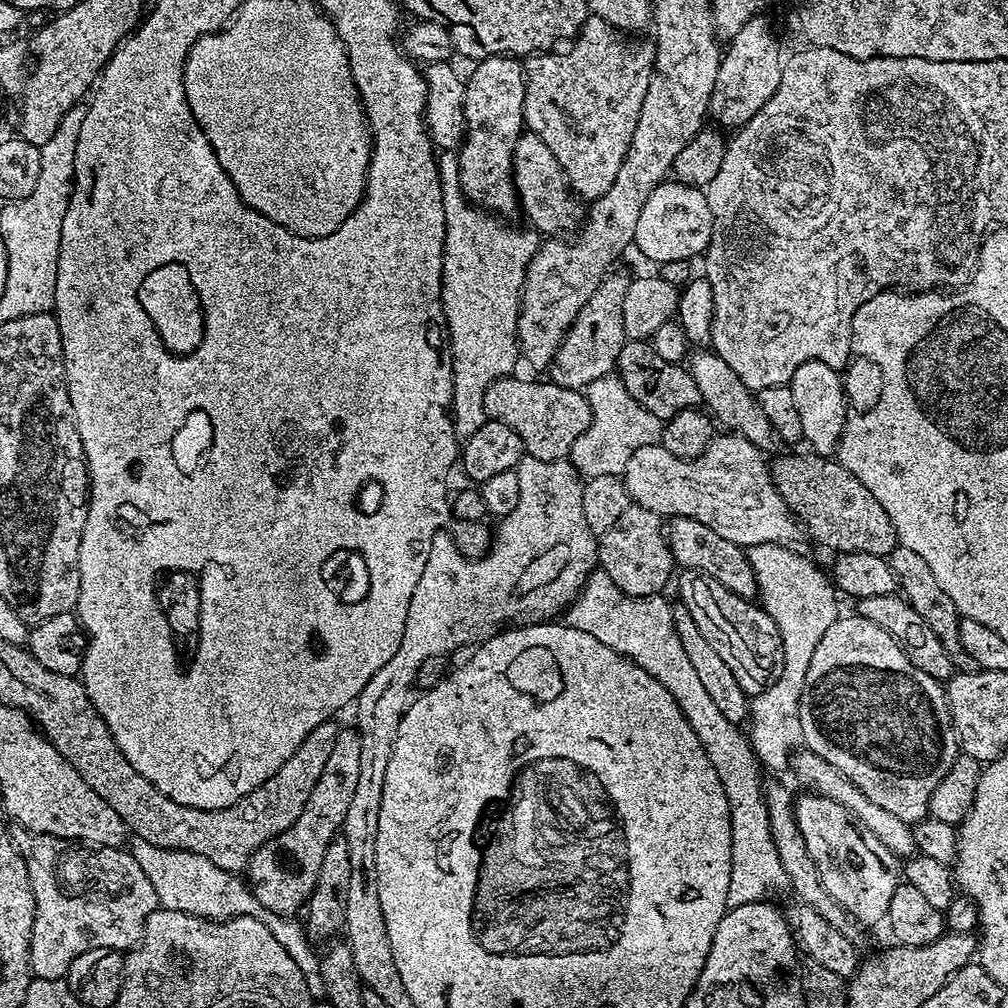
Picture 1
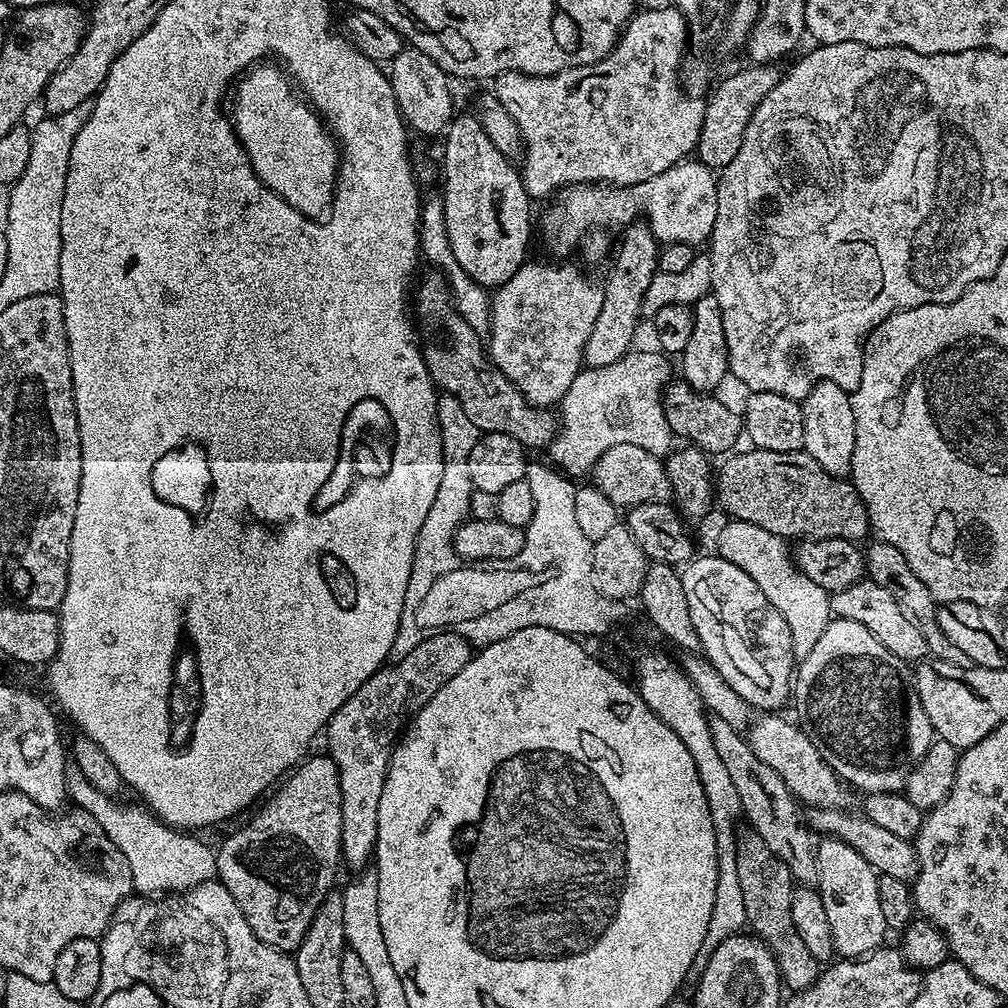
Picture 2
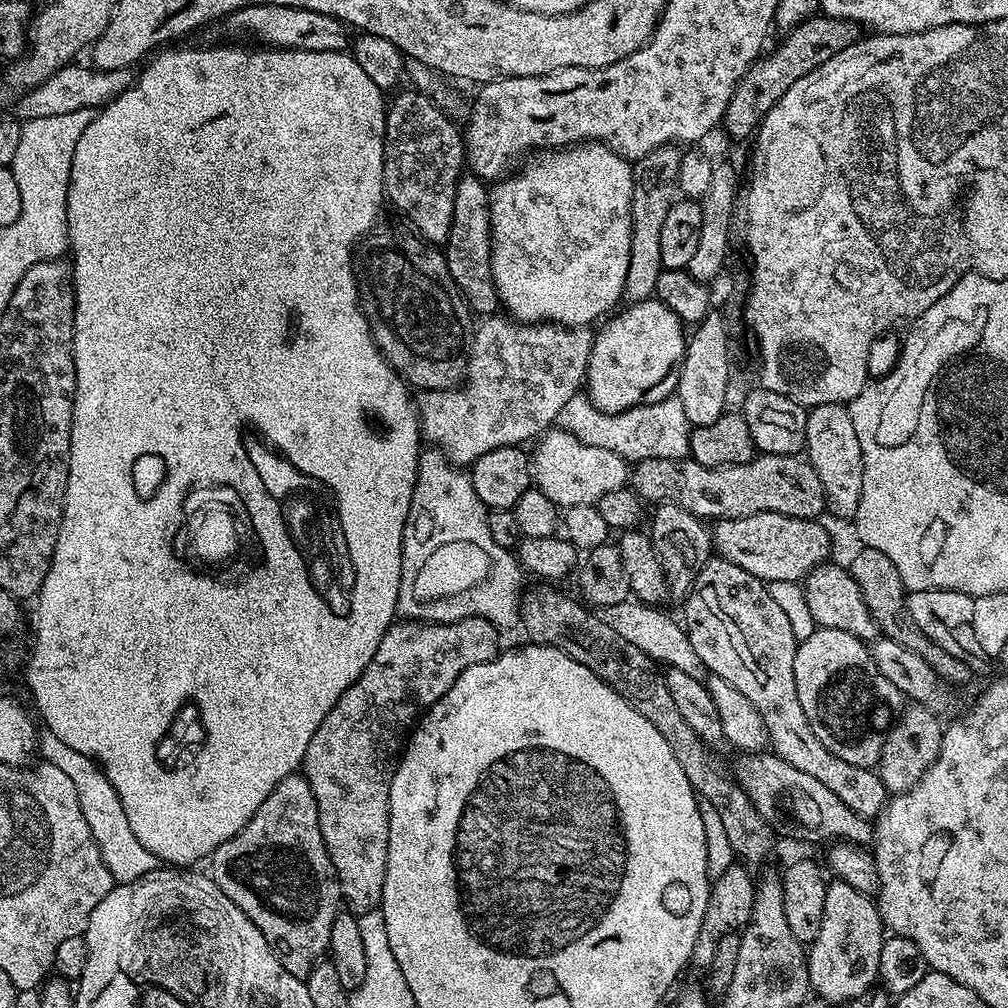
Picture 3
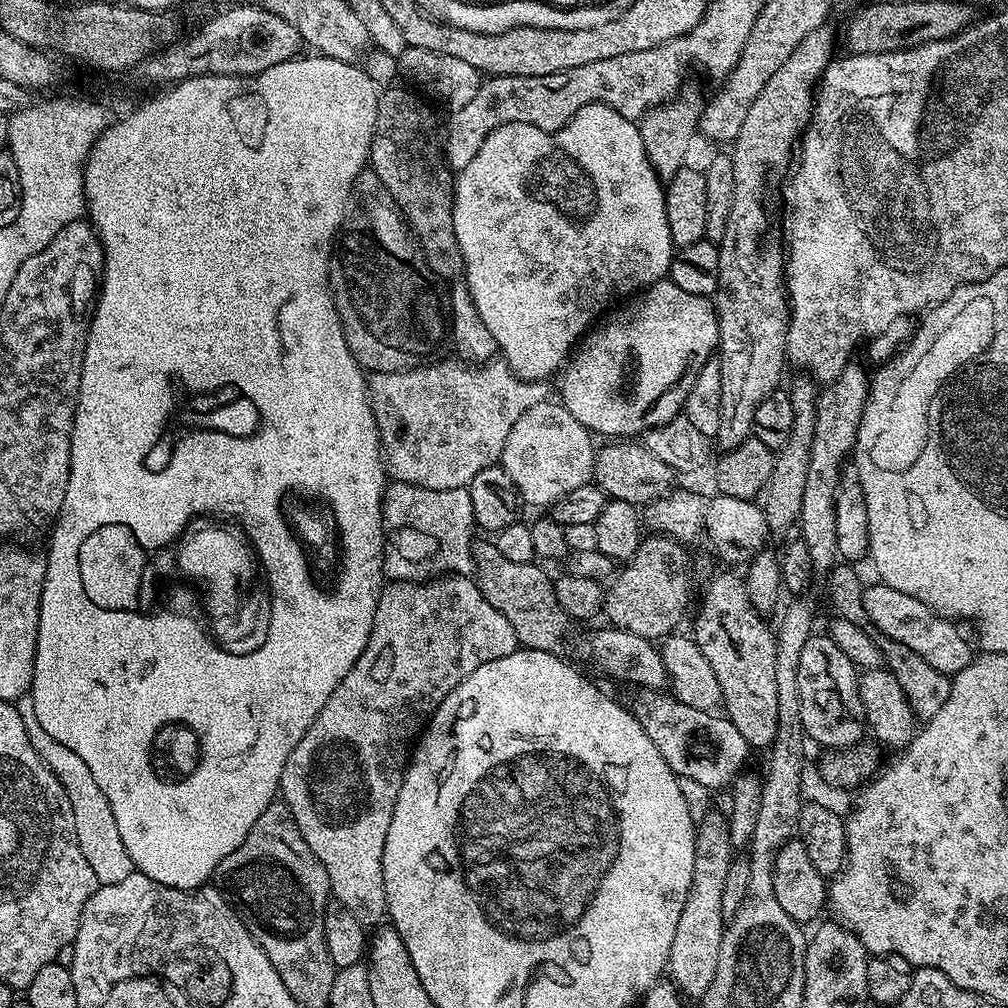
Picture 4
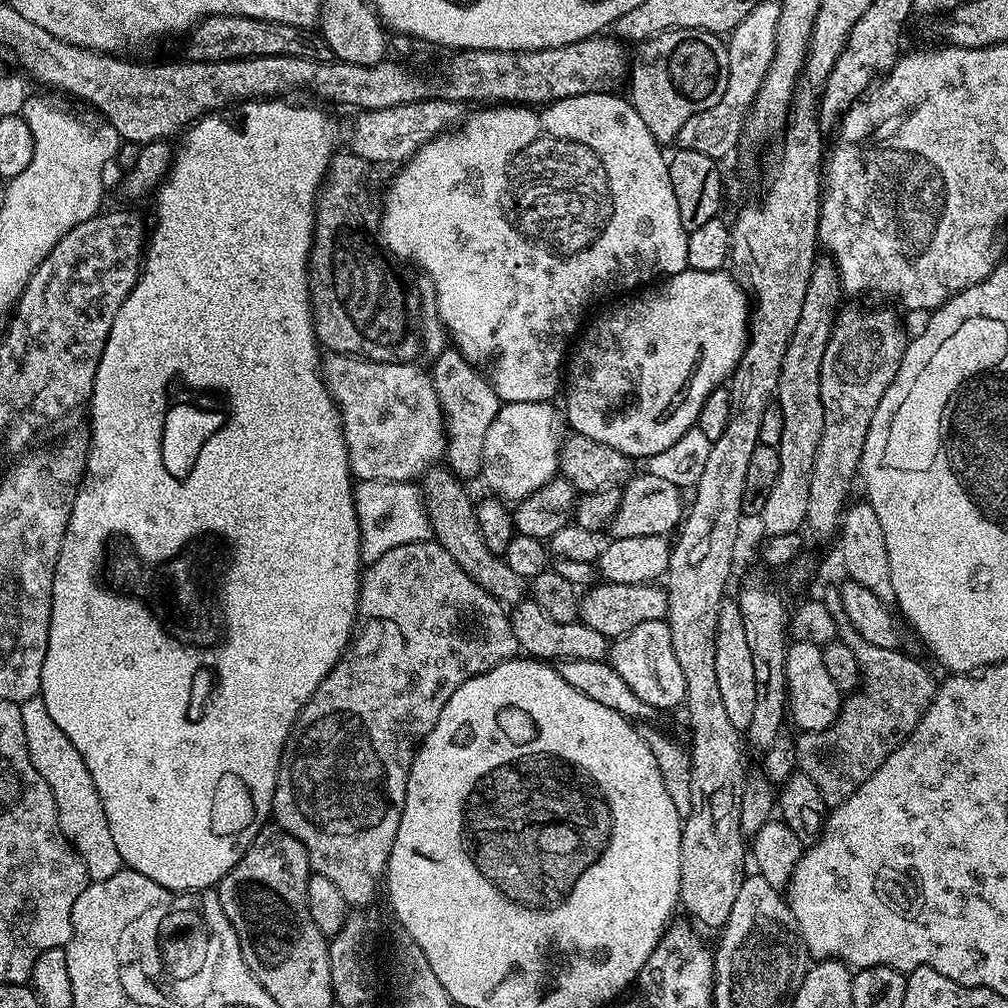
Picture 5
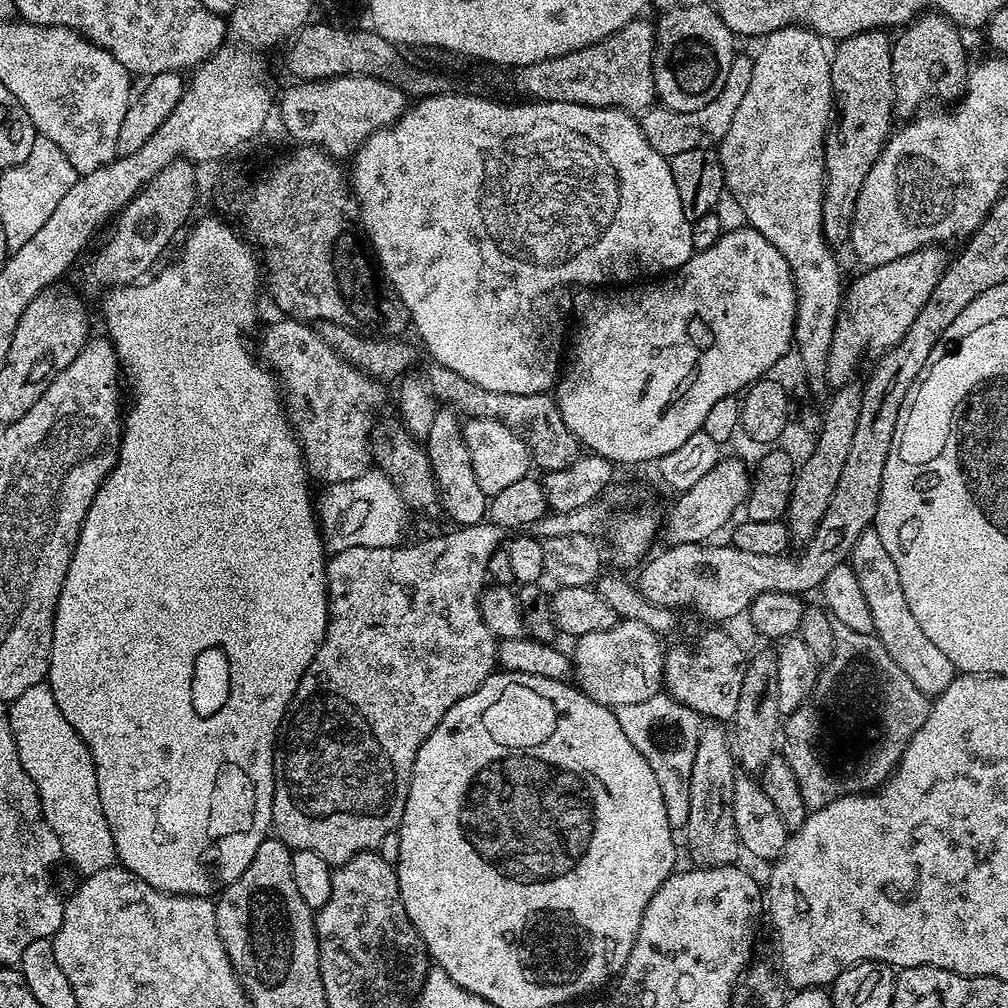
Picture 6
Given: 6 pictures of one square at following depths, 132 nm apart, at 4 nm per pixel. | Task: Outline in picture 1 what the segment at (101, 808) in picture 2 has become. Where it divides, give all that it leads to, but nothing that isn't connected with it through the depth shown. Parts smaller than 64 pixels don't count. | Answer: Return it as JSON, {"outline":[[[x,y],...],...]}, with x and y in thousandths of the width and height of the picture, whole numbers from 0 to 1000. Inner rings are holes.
{"outline":[[[132,832],[130,837],[129,844],[133,854],[137,855],[142,866],[148,871],[146,880],[150,881],[153,888],[155,888],[155,895],[158,900],[177,903],[181,907],[195,909],[201,913],[231,913],[233,909],[256,911],[256,915],[264,918],[268,927],[272,927],[272,931],[276,931],[276,935],[280,935],[280,942],[284,942],[284,946],[288,946],[288,950],[292,950],[296,962],[300,962],[300,970],[304,970],[306,985],[312,990],[320,989],[321,979],[319,978],[319,966],[317,965],[317,948],[315,944],[310,941],[313,940],[311,934],[306,932],[303,918],[299,914],[297,917],[294,911],[277,909],[274,905],[262,901],[260,895],[256,895],[256,891],[252,891],[249,881],[235,866],[220,863],[220,859],[212,859],[212,855],[208,855],[208,851],[200,851],[200,847],[192,847],[185,843],[165,843],[161,839],[149,839],[149,835],[144,833]]]}

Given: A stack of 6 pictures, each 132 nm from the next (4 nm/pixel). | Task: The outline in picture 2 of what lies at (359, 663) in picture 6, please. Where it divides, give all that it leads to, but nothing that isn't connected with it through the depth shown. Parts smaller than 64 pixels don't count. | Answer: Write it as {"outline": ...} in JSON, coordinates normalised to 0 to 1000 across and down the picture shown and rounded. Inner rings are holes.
{"outline":[[[436,627],[433,631],[428,631],[426,635],[420,635],[418,639],[411,641],[411,645],[407,645],[407,649],[403,649],[403,653],[376,663],[326,712],[323,719],[326,746],[324,749],[331,759],[331,766],[335,771],[335,782],[337,778],[335,828],[340,856],[342,853],[347,860],[357,863],[364,858],[361,857],[364,853],[366,856],[370,852],[373,839],[373,801],[379,792],[379,780],[383,776],[385,758],[389,755],[389,744],[395,737],[395,731],[402,725],[403,719],[409,711],[419,704],[419,700],[423,700],[423,696],[427,696],[427,692],[431,692],[431,688],[435,688],[435,685],[438,685],[438,681],[442,681],[442,677],[446,677],[446,673],[450,673],[450,669],[454,669],[454,665],[458,665],[458,661],[462,661],[468,656],[469,650],[469,640],[465,639],[462,633],[449,627]]]}

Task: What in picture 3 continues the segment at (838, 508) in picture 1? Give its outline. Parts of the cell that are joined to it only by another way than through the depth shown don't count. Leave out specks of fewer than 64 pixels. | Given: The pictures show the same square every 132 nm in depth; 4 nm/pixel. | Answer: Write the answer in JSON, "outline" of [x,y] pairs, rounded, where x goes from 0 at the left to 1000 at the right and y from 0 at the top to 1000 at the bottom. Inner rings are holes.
{"outline":[[[751,450],[744,458],[715,464],[696,462],[686,454],[645,454],[634,457],[626,465],[625,483],[636,497],[643,499],[644,496],[644,501],[650,502],[660,498],[672,500],[706,518],[740,514],[753,508],[808,516],[814,511],[813,508],[816,509],[819,504],[815,478],[812,470],[801,455],[793,451]]]}

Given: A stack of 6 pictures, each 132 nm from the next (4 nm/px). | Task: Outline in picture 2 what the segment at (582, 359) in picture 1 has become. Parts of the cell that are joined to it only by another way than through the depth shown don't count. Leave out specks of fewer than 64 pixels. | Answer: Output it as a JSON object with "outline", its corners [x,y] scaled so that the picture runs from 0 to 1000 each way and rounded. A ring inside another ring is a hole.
{"outline":[[[635,216],[618,223],[615,234],[615,247],[606,255],[607,267],[603,270],[603,279],[598,279],[599,295],[597,308],[593,308],[593,319],[581,335],[579,359],[582,364],[596,365],[613,359],[628,344],[627,336],[631,333],[631,324],[637,318],[641,288],[649,280],[655,264],[655,247],[657,245],[645,224]]]}

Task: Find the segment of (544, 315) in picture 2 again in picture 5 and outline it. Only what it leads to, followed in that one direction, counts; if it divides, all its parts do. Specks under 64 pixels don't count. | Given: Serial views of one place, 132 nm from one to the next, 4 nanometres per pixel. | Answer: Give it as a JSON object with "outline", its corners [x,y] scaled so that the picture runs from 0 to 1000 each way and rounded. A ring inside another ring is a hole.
{"outline":[[[325,351],[319,357],[319,372],[325,390],[337,408],[341,438],[345,443],[345,461],[354,477],[413,478],[426,464],[436,461],[442,448],[442,418],[437,396],[424,368],[412,360],[384,361],[358,357],[356,353]]]}

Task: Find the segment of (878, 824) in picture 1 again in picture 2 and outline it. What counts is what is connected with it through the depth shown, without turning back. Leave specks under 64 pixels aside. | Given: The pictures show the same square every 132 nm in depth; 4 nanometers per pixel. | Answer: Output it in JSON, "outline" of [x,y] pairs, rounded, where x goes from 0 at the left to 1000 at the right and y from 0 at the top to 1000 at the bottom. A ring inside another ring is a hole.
{"outline":[[[754,708],[745,715],[740,723],[740,733],[744,744],[764,760],[765,764],[777,772],[780,780],[795,799],[803,802],[832,802],[836,803],[841,794],[838,779],[829,765],[826,764],[819,752],[812,748],[812,740],[804,736],[804,732],[785,713],[777,714],[774,708]],[[786,717],[786,718],[785,718]]]}

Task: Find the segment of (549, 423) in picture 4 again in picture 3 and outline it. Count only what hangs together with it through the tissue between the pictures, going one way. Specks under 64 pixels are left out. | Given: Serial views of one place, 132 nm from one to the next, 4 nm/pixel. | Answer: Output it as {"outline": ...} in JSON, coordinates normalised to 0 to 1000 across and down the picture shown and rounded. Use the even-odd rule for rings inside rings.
{"outline":[[[545,427],[535,434],[532,442],[532,449],[529,447],[526,452],[526,463],[531,483],[536,484],[538,490],[542,490],[542,494],[546,494],[546,498],[550,498],[557,505],[574,500],[590,500],[597,494],[597,490],[605,490],[605,486],[613,486],[624,479],[624,457],[618,456],[613,450],[609,450],[609,446],[597,446],[593,442],[581,442],[577,438],[573,438],[564,429]]]}

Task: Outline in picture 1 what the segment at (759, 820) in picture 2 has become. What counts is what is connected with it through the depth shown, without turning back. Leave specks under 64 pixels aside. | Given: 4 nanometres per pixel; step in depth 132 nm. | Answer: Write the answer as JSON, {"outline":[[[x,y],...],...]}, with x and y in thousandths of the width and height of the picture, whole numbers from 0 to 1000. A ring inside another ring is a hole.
{"outline":[[[774,778],[761,779],[759,781],[759,794],[761,796],[761,808],[764,812],[765,830],[776,854],[776,861],[780,865],[783,882],[788,883],[799,900],[810,903],[823,919],[838,928],[845,937],[852,938],[855,925],[857,925],[856,920],[842,909],[833,896],[823,890],[822,885],[815,877],[812,861],[808,858],[808,853],[800,841],[800,835],[797,834],[793,823],[791,823],[787,787],[784,788],[783,784]]]}

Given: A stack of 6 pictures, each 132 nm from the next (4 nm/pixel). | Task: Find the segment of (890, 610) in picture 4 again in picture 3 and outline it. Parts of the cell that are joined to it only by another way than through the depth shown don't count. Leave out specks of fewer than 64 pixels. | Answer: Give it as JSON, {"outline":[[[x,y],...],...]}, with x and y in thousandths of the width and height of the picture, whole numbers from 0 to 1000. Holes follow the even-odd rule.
{"outline":[[[924,583],[914,587],[901,587],[899,591],[899,602],[901,611],[923,633],[923,637],[931,637],[935,645],[946,649],[946,653],[958,657],[962,665],[969,672],[976,671],[983,665],[985,656],[974,645],[973,640],[966,630],[965,610],[967,597],[965,592],[953,587],[938,587],[935,583]]]}

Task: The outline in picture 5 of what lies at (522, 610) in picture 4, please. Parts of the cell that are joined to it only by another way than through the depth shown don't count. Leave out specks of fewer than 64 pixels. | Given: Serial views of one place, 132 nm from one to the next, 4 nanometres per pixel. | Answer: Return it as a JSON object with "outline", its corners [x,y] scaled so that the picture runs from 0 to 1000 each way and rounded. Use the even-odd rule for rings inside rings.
{"outline":[[[430,462],[419,473],[421,505],[425,508],[432,539],[438,540],[442,550],[446,550],[446,554],[450,554],[450,558],[454,558],[454,562],[458,562],[469,577],[478,581],[478,585],[482,585],[501,601],[511,601],[521,594],[521,572],[510,569],[503,558],[491,552],[482,543],[482,538],[478,538],[478,526],[474,526],[469,493],[464,493],[463,486],[456,480],[459,479],[440,462]]]}

